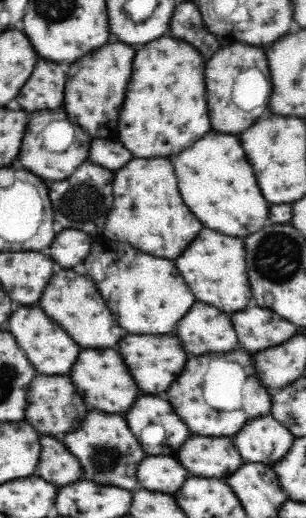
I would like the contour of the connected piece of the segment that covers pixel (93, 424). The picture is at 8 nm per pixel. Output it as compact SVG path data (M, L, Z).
M93 410L87 414L87 420L81 424L79 432L67 434L67 448L79 456L83 464L83 474L89 480L99 480L99 484L123 484L123 488L139 490L137 466L145 458L143 448L135 440L127 422L119 414L103 414Z

